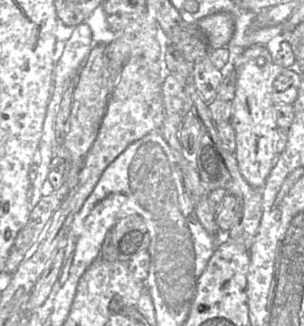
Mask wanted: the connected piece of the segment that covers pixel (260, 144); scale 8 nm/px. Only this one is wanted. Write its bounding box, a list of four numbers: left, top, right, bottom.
[230,45,277,190]

